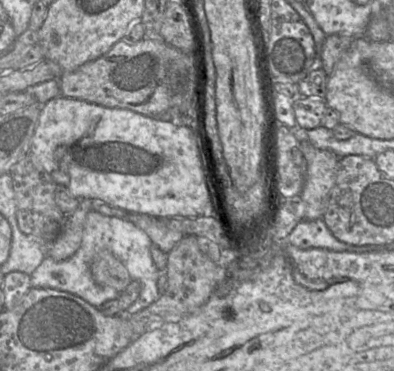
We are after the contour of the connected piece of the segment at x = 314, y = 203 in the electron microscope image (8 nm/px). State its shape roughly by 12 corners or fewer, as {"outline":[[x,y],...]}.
{"outline":[[289,127],[307,163],[304,220],[322,218],[340,157],[317,149],[307,130]]}

